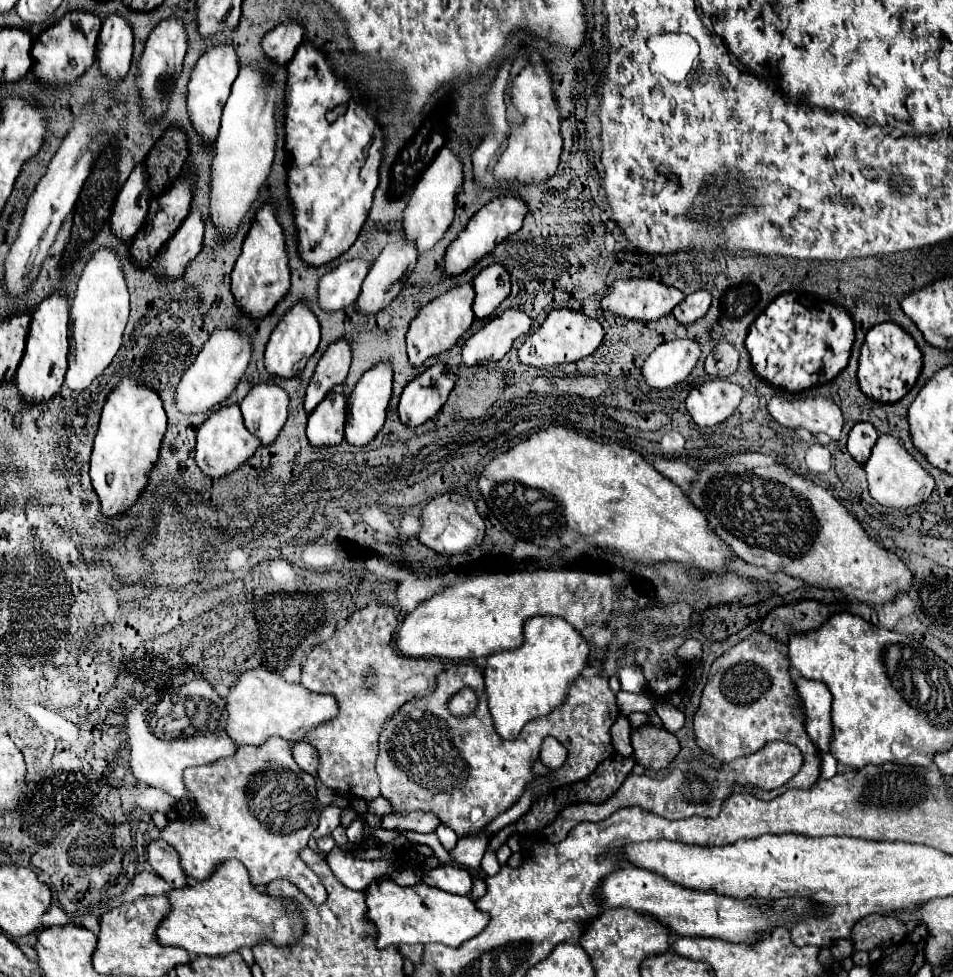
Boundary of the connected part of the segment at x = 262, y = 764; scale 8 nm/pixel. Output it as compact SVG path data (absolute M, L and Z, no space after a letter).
M271 737L259 747L237 747L235 755L227 759L187 769L183 773L183 779L187 787L187 797L181 801L185 801L189 813L185 815L185 819L167 819L165 829L161 829L161 839L178 852L179 863L189 877L203 881L225 859L239 859L247 867L251 883L255 887L263 887L275 879L287 879L289 883L299 887L311 899L311 903L315 903L317 907L323 905L323 899L327 899L325 887L321 885L319 877L299 859L299 851L307 845L311 833L317 827L317 815L321 811L321 805L315 795L315 781L295 763L289 741L281 737Z

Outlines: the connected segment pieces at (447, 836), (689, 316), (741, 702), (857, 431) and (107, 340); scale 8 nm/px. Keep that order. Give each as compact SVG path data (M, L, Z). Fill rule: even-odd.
M439 825L439 827L435 829L435 835L439 837L439 841L441 841L441 845L445 847L445 851L453 851L453 847L457 845L457 839L459 839L449 825Z
M699 289L691 295L687 295L683 299L683 303L679 303L675 309L673 309L673 315L679 323L683 325L689 325L693 321L697 321L699 317L703 317L707 313L711 305L711 293L705 291L705 289Z
M761 631L737 643L711 665L707 685L701 695L701 705L693 717L693 727L699 747L709 751L721 763L751 755L769 741L787 741L801 749L803 767L799 773L787 785L769 793L761 793L759 799L771 801L787 789L811 787L819 777L819 751L803 731L803 715L799 711L795 687L789 677L789 659L779 651L777 641ZM723 689L729 693L723 693Z
M857 423L849 433L847 449L857 463L865 463L871 455L875 441L877 441L875 427L871 427L871 423Z
M101 247L87 261L83 275L77 283L77 297L71 303L71 351L69 351L69 369L65 383L73 389L87 389L91 381L111 363L115 353L121 347L123 329L129 317L129 291L125 275L121 271L119 255Z

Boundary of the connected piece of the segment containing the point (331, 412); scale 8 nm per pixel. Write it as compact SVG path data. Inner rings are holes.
M329 391L327 399L309 413L307 437L311 445L337 445L343 441L343 427L347 419L347 397Z

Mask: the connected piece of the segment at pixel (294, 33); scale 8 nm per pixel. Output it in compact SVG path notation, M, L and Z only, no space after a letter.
M287 21L277 25L273 31L269 31L263 39L263 51L267 57L279 61L279 63L289 63L297 51L297 47L303 43L305 27L299 21Z

